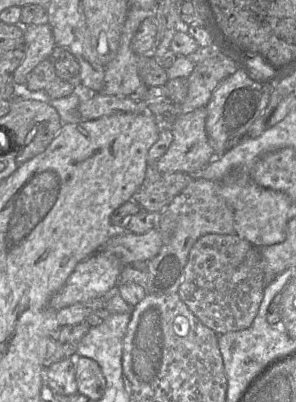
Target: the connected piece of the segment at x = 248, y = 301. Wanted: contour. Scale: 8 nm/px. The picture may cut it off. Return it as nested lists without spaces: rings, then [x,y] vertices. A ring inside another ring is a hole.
[[[206,234],[192,246],[178,294],[196,317],[216,334],[248,328],[264,294],[260,249],[237,234]]]

